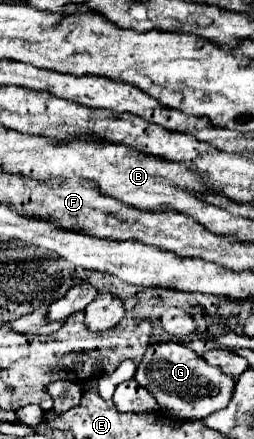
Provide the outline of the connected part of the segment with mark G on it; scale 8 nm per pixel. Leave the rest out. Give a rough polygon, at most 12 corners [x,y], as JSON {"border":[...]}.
{"border":[[177,341],[151,345],[135,381],[167,417],[205,419],[233,377]]}

